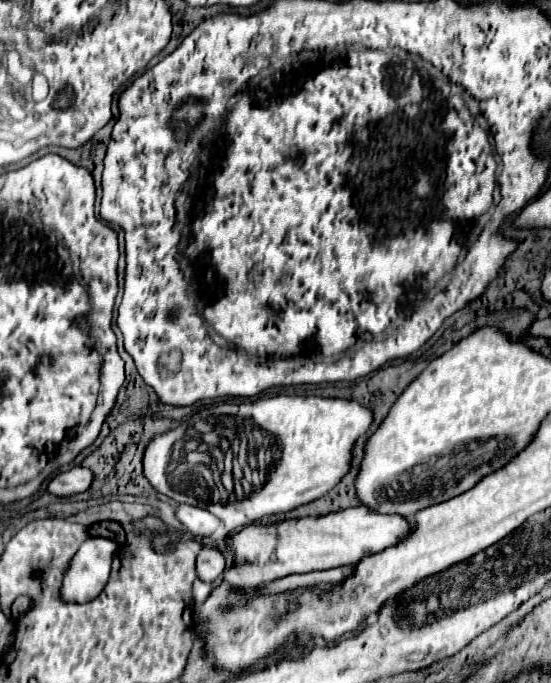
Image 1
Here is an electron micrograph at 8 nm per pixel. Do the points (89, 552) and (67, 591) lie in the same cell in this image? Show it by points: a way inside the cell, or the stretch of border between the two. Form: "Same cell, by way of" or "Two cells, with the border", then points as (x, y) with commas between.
Same cell, by way of (77, 572)

